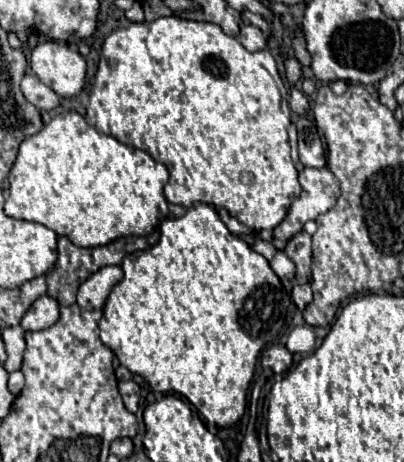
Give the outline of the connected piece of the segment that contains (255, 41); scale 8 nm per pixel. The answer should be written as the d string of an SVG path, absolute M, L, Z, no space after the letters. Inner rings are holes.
M244 24L240 26L240 32L238 32L238 38L240 38L240 44L248 50L248 52L258 52L266 46L266 36L262 34L260 28L252 26L252 24Z

